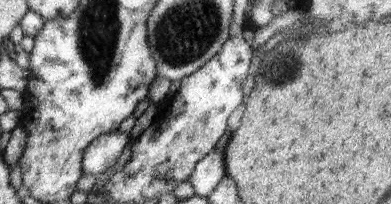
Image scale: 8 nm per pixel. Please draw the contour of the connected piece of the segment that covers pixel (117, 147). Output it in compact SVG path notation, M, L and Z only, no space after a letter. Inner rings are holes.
M121 130L111 131L98 136L84 150L82 158L83 174L101 176L102 173L115 166L119 156L123 154L130 136Z

